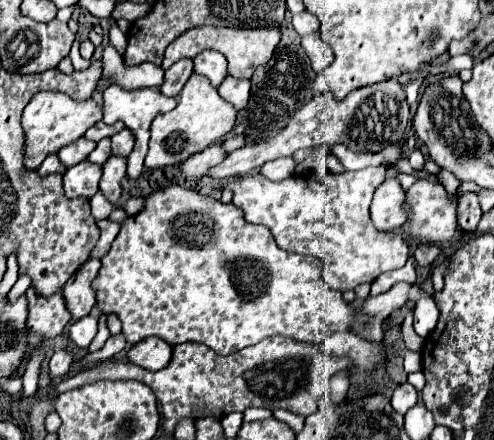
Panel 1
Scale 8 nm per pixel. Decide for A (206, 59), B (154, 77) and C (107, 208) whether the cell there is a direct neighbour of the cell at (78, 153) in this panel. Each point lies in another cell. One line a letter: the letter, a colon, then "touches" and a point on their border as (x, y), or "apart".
A: apart
B: apart
C: apart

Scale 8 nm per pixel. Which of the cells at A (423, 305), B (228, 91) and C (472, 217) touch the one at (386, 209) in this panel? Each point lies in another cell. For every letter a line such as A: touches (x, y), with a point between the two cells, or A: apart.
A: apart
B: apart
C: apart

